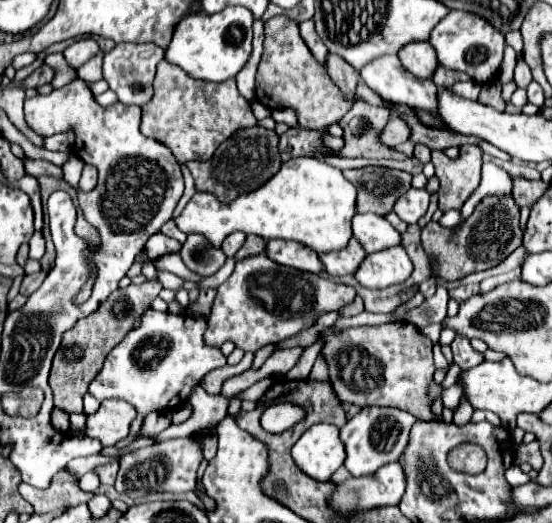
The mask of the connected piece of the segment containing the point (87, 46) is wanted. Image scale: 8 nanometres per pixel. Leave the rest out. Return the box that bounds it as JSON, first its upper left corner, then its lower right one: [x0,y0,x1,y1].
[63,39,99,69]

